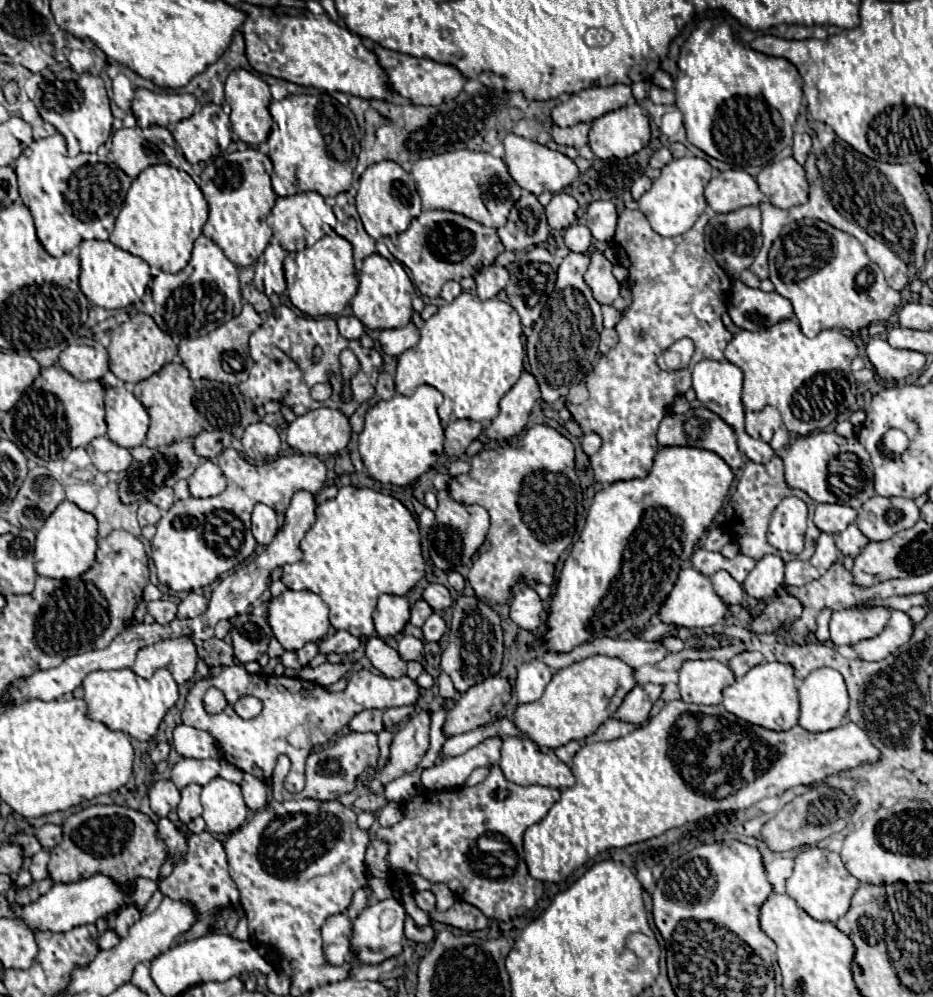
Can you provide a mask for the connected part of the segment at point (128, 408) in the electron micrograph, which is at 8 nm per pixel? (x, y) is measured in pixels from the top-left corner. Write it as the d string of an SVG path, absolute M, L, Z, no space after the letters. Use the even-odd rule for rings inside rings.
M124 386L106 388L108 438L124 448L142 446L148 432L148 412Z

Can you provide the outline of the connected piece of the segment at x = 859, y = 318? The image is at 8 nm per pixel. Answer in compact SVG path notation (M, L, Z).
M804 220L804 230L800 222L792 222L782 228L780 236L774 240L768 256L770 280L776 292L792 302L794 316L800 324L804 336L814 338L824 328L846 328L862 330L872 322L884 322L900 306L900 292L892 290L884 280L884 274L876 262L870 260L864 246L850 234L836 230L834 226L820 220Z

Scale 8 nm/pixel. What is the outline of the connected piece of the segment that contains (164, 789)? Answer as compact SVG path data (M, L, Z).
M158 780L158 782L152 784L152 788L148 792L148 798L150 798L152 812L158 818L166 818L168 812L178 806L180 792L176 790L176 786L170 780Z

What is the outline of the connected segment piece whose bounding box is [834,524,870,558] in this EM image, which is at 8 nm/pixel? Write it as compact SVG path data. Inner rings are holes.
M850 524L844 532L836 534L834 540L836 540L836 546L842 550L842 554L852 556L852 558L856 558L856 556L866 548L866 544L870 542L870 540L860 532L860 528L858 528L856 524Z

